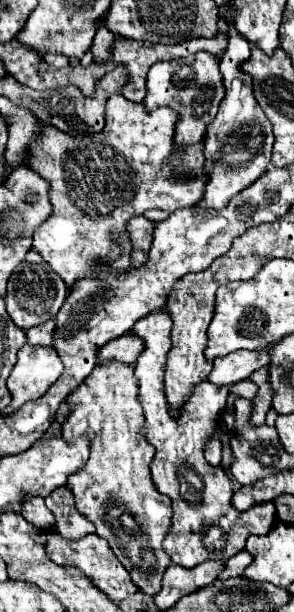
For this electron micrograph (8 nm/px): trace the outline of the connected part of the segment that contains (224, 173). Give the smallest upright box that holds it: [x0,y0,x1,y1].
[196,23,274,209]

